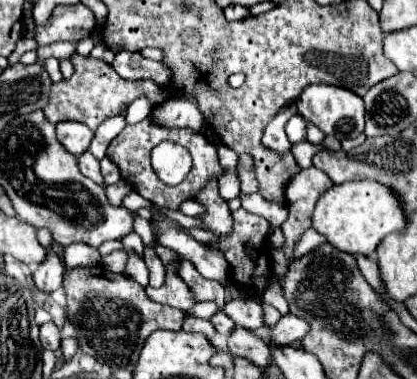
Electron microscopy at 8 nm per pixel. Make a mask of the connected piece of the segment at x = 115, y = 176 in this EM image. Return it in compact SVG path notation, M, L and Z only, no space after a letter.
M103 158L101 160L101 174L103 174L103 180L105 184L117 184L121 180L121 172L119 172L119 166L115 162L111 162L109 158Z

